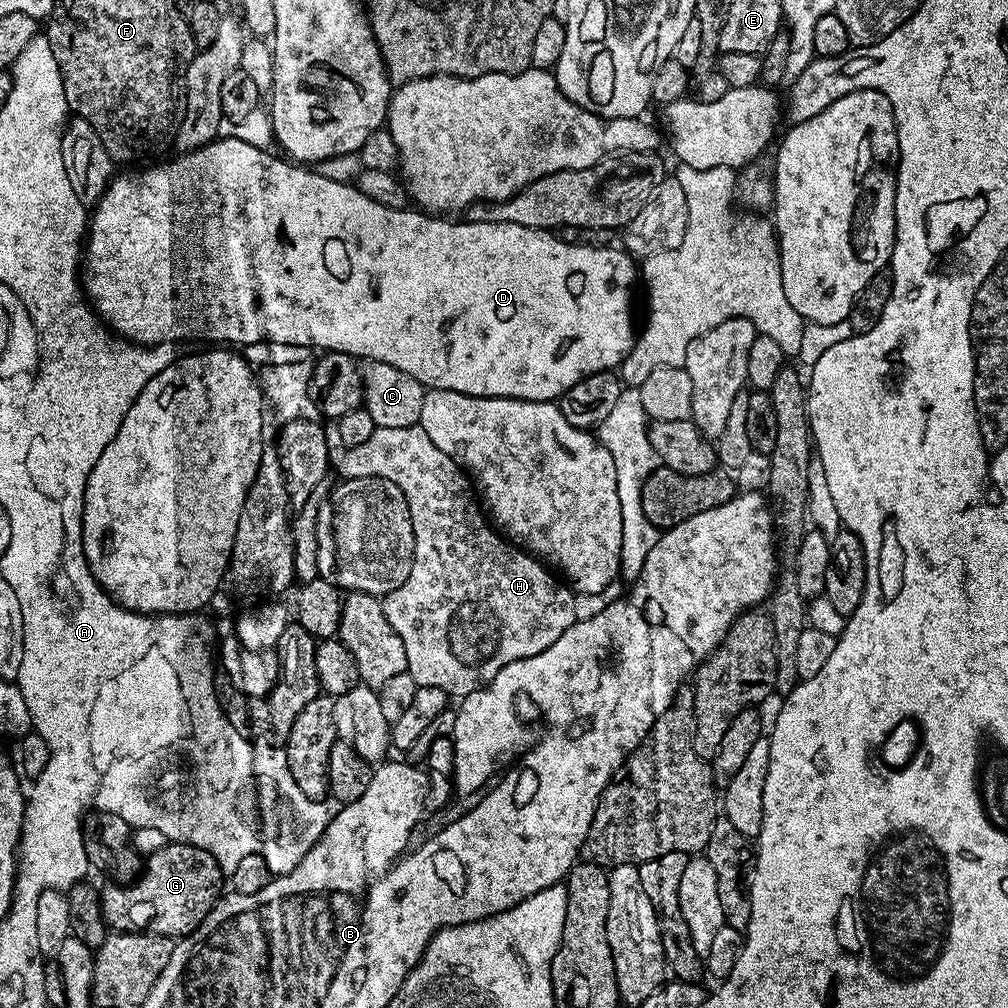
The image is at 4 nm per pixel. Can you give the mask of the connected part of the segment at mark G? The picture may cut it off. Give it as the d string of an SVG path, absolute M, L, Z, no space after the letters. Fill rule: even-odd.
M170 842L166 846L162 846L162 850L158 850L154 855L147 857L146 863L143 865L142 871L139 877L132 881L131 884L117 884L115 882L109 883L103 891L100 893L100 901L102 902L102 914L104 915L104 921L107 922L109 929L112 932L147 932L153 928L157 936L170 936L173 938L183 938L189 936L199 926L201 922L206 918L206 914L216 905L216 901L220 899L222 895L222 887L226 884L226 872L225 869L220 867L220 864L214 858L214 854L210 854L206 850L202 850L198 846L193 844L177 844Z

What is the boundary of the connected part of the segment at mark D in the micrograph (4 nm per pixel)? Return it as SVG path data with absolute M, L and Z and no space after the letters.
M225 136L213 140L210 144L203 144L201 148L196 148L193 152L184 152L177 160L172 160L169 164L153 163L151 166L141 167L144 168L141 172L124 170L121 171L124 172L121 176L120 173L113 175L104 195L100 197L100 201L90 212L86 243L82 249L82 287L88 303L103 317L115 335L130 340L134 344L145 346L170 344L181 342L180 340L212 340L208 342L216 346L240 346L236 344L264 344L269 340L272 344L293 344L296 348L320 348L319 350L324 352L345 352L361 361L386 362L386 366L398 366L398 370L410 374L410 378L418 378L418 382L428 390L437 388L438 390L454 390L471 396L501 396L507 400L542 400L545 402L559 401L560 397L566 394L566 390L570 390L570 386L577 384L584 376L619 369L625 358L631 354L632 346L638 335L638 328L637 325L636 328L632 325L632 312L628 307L632 304L632 287L638 284L638 264L624 248L610 250L594 246L578 246L560 239L555 231L547 228L518 226L514 222L474 222L467 218L445 218L440 214L429 214L423 210L413 210L411 207L382 206L382 202L374 202L374 198L366 198L366 194L362 194L362 190L356 187L355 183L324 178L321 174L314 172L311 167L301 166L280 154L278 156L271 156L271 154L271 151L250 146L250 143L236 136Z

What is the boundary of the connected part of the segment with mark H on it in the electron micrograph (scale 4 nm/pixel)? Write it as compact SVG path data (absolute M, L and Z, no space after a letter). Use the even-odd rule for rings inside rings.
M419 424L394 428L377 427L366 442L353 448L344 448L342 454L344 457L340 460L341 473L339 475L343 479L386 478L390 482L394 482L394 486L398 486L398 490L402 490L402 494L410 506L410 518L414 526L414 562L410 570L410 578L406 578L406 582L402 582L402 586L398 586L398 590L389 592L387 596L383 597L382 603L386 618L390 618L390 626L394 626L398 638L402 638L402 646L406 646L408 672L414 678L417 686L422 688L434 686L438 690L447 692L452 698L466 697L471 692L486 687L498 674L498 670L502 670L502 666L510 666L510 662L518 662L522 658L542 654L542 650L546 650L551 644L558 642L558 638L562 638L562 634L566 634L569 626L576 623L573 589L567 583L557 579L537 557L525 552L515 543L509 542L489 523L474 495L474 485L464 469L454 463L449 456L442 454L442 450L438 450L438 446L434 446L434 442L430 442L430 434L426 434L426 430L422 430Z

